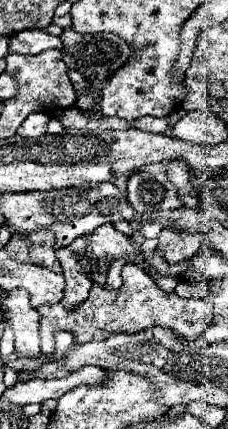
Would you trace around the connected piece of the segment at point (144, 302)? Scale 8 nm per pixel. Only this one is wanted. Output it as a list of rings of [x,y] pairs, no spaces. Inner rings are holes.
[[[126,265],[122,269],[124,285],[118,291],[108,291],[106,287],[94,283],[90,287],[88,299],[78,307],[66,309],[64,305],[42,305],[40,313],[40,333],[42,333],[41,351],[52,353],[55,349],[54,335],[58,331],[68,331],[74,335],[74,343],[92,343],[110,339],[116,333],[138,333],[150,327],[168,327],[174,329],[188,341],[204,339],[204,331],[212,319],[212,303],[208,299],[182,299],[176,293],[162,291],[154,279],[140,269],[138,265]],[[210,307],[210,317],[208,317]],[[206,325],[206,327],[202,327]]]

